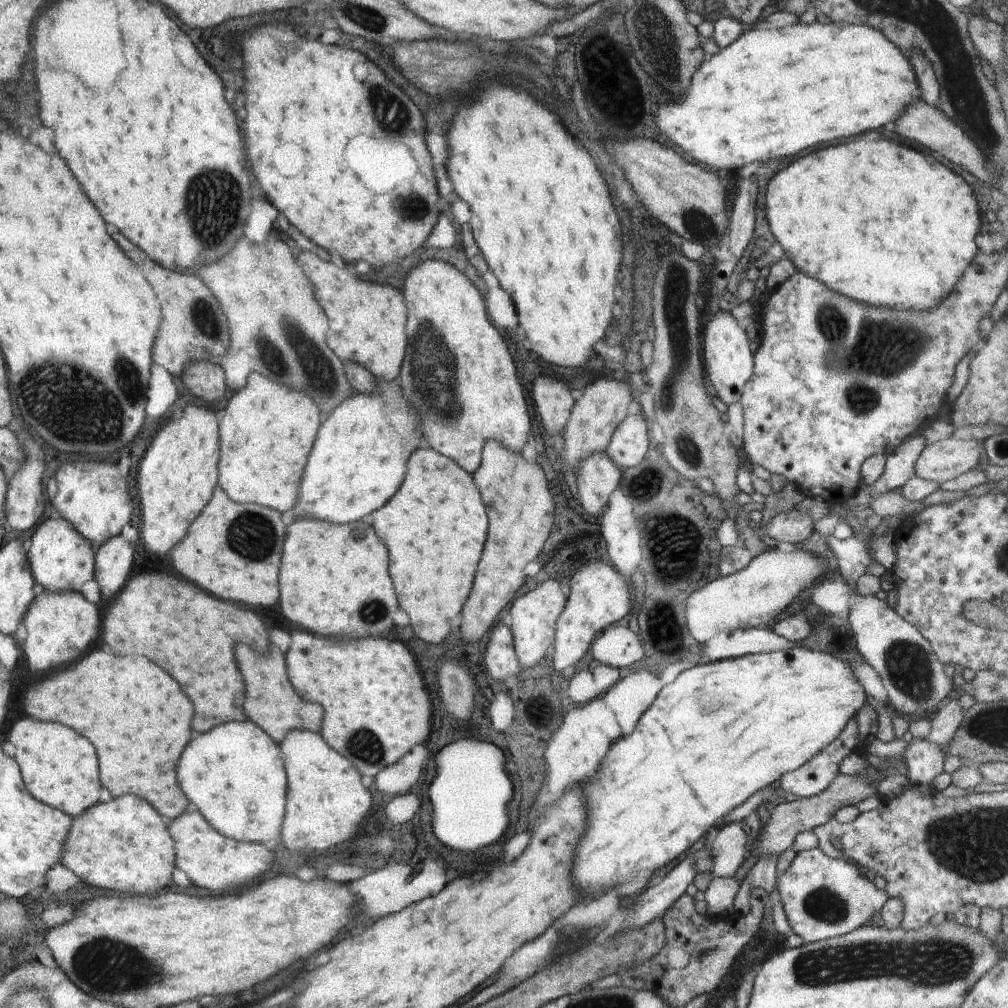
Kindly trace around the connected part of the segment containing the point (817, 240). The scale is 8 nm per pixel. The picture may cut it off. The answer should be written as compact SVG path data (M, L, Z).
M854 140L850 144L836 144L812 154L802 156L800 160L792 162L788 168L780 170L770 184L766 186L765 211L766 218L775 240L780 242L785 255L789 258L798 272L811 276L823 282L828 288L847 296L849 299L858 300L872 306L890 306L896 310L908 308L927 311L943 302L946 295L955 287L963 275L964 269L973 261L974 255L980 250L974 238L980 229L980 216L978 215L978 202L970 186L956 172L948 170L942 162L936 160L932 154L918 152L914 148L906 148L892 140Z

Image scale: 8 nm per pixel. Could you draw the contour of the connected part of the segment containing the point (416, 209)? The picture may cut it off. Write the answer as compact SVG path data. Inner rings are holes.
M266 24L250 30L248 36L244 34L240 40L240 48L246 96L245 152L248 152L250 168L260 188L266 192L268 200L278 208L278 212L282 212L306 238L324 250L338 252L346 262L355 264L358 260L364 260L370 266L384 266L408 256L408 246L410 250L420 248L430 236L438 220L438 210L444 204L440 202L432 160L424 144L424 118L414 102L360 52L300 36L292 26L286 24ZM356 68L368 70L368 78L356 80L352 72ZM358 136L380 140L380 150L394 150L390 144L398 142L404 150L408 150L406 166L412 166L412 174L384 194L372 194L366 190L356 172L342 160L342 152L346 150L350 138Z

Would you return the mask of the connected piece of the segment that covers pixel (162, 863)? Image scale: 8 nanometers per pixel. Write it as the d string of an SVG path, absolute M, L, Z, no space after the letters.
M128 793L112 797L107 803L96 803L94 807L74 817L72 832L66 842L60 864L69 868L78 878L90 886L110 888L118 892L140 892L154 894L160 892L168 882L175 866L175 844L167 829L168 822L145 798Z

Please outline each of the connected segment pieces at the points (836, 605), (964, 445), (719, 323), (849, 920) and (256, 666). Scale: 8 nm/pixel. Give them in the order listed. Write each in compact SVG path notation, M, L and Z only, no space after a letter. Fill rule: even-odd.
M840 576L814 586L810 599L818 608L848 622L851 609L851 588Z
M953 437L927 444L915 462L915 474L939 485L976 468L982 444Z
M718 309L710 315L704 328L702 358L705 362L706 379L712 382L717 398L725 404L738 403L748 379L752 376L754 357L750 351L748 336L731 313Z
M818 848L796 853L790 867L776 880L788 922L806 943L839 937L870 923L872 915L889 899L884 887L868 880L857 865L830 858Z
M270 642L268 652L260 654L246 644L236 644L236 662L245 680L245 714L248 720L257 724L276 744L281 743L287 732L296 729L320 733L324 718L323 708L318 703L302 700L297 695L288 678L285 654L277 645Z

